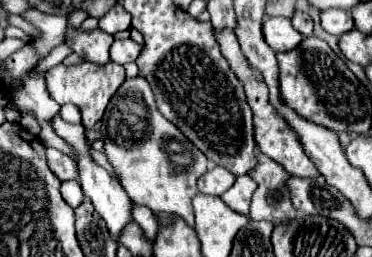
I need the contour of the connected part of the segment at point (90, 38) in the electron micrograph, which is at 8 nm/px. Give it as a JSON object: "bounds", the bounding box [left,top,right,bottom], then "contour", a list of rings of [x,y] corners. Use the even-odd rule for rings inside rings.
{"bounds":[66,26,114,64],"contour":[[[68,26],[68,32],[66,32],[66,44],[84,60],[96,62],[96,64],[106,64],[110,60],[108,48],[112,42],[114,38],[100,28],[82,30],[76,26]]]}

